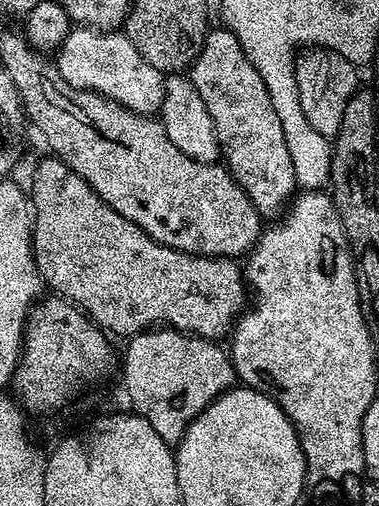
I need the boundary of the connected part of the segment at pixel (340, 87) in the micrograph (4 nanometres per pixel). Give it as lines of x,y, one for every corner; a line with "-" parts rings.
314,48
302,51
295,60
295,82
299,86
299,106
311,122
314,130
330,138
339,134
343,122
343,110
353,93
358,91
358,69
347,58
335,54
330,48

